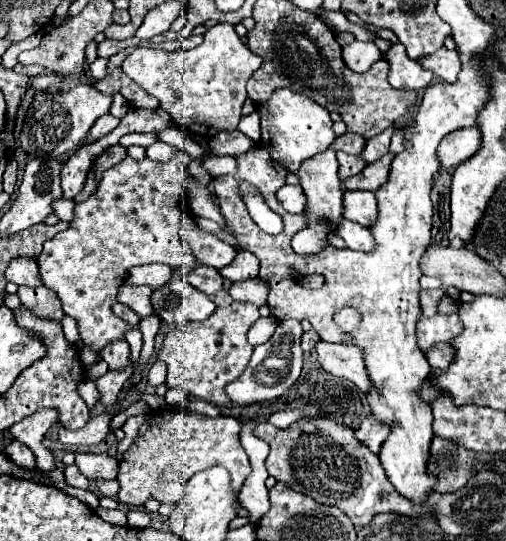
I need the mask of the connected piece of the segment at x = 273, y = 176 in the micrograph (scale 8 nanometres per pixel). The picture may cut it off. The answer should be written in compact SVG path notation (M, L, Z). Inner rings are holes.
M473 57L463 63L461 75L455 83L439 81L425 89L421 111L415 115L415 127L405 131L405 151L399 153L393 161L389 181L375 191L379 213L377 221L369 227L375 247L369 253L337 249L327 245L321 255L301 257L301 277L307 275L323 275L325 285L321 289L305 289L297 279L297 253L291 249L291 235L305 229L307 217L287 213L275 199L279 187L285 185L287 173L285 167L273 163L269 151L265 147L255 145L251 151L237 157L237 171L233 175L223 175L213 179L215 197L219 203L219 211L225 217L227 227L235 235L239 247L243 251L251 251L261 261L259 277L267 279L271 285L269 291L269 309L271 315L279 321L285 319L309 319L313 329L319 333L323 341L355 345L365 355L365 367L371 381L371 389L367 393L367 401L371 407L371 415L391 427L389 437L385 439L379 459L387 471L389 481L395 489L411 499L413 503L425 501L427 493L435 487L435 477L427 473L429 459L429 443L433 437L433 415L431 407L421 403L415 389L421 387L425 375L429 375L429 363L415 339L415 325L421 315L419 307L419 259L425 253L425 247L431 243L431 215L433 205L429 199L431 179L439 169L435 159L435 151L439 141L457 129L477 125L477 113L489 101L489 77L483 71L481 57ZM249 181L255 185L265 197L267 205L279 213L285 221L285 231L281 235L263 233L247 213L243 199L237 193L237 183ZM343 307L353 307L361 315L361 323L355 331L345 333L333 321L335 313Z

